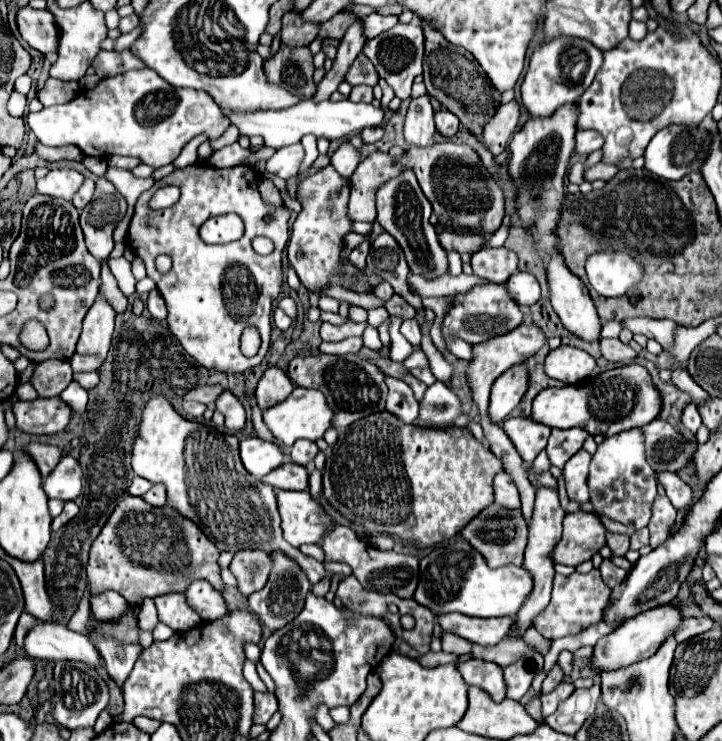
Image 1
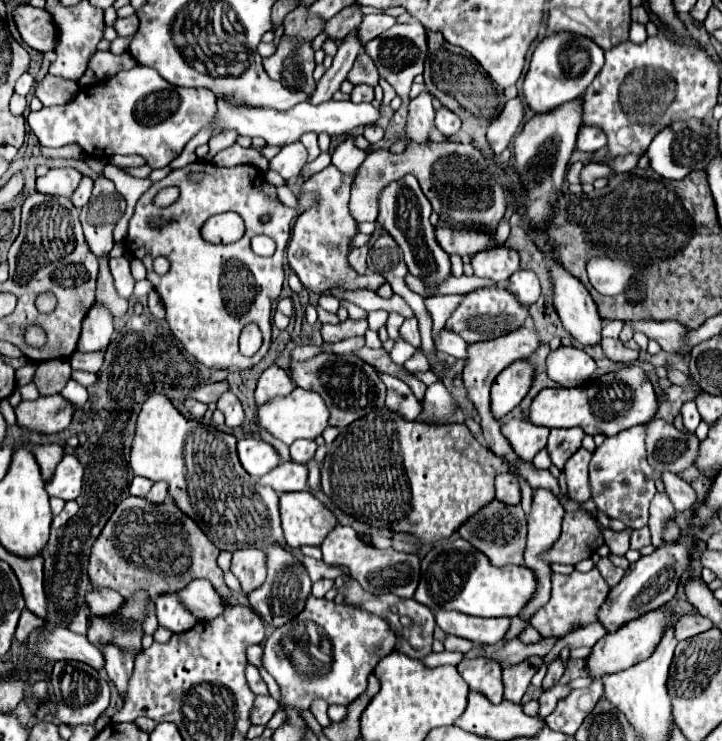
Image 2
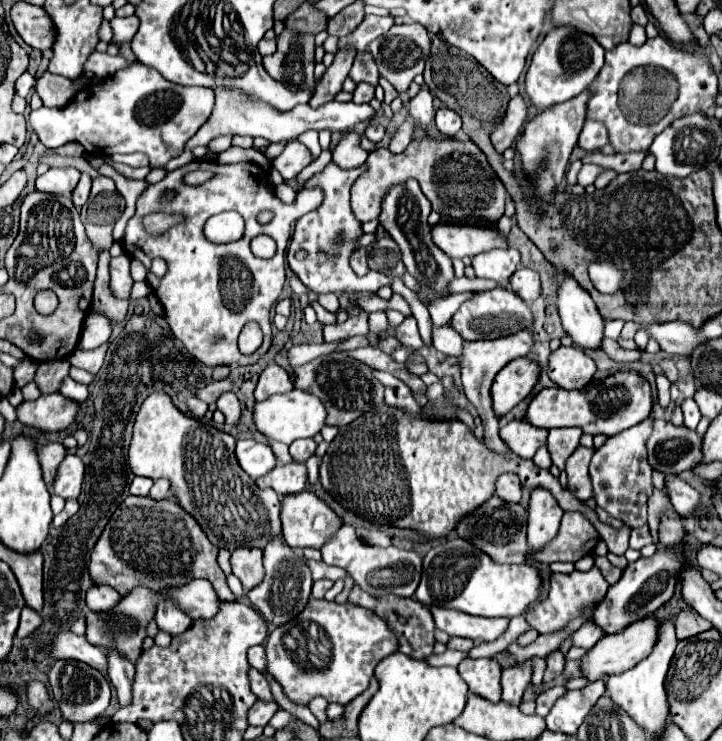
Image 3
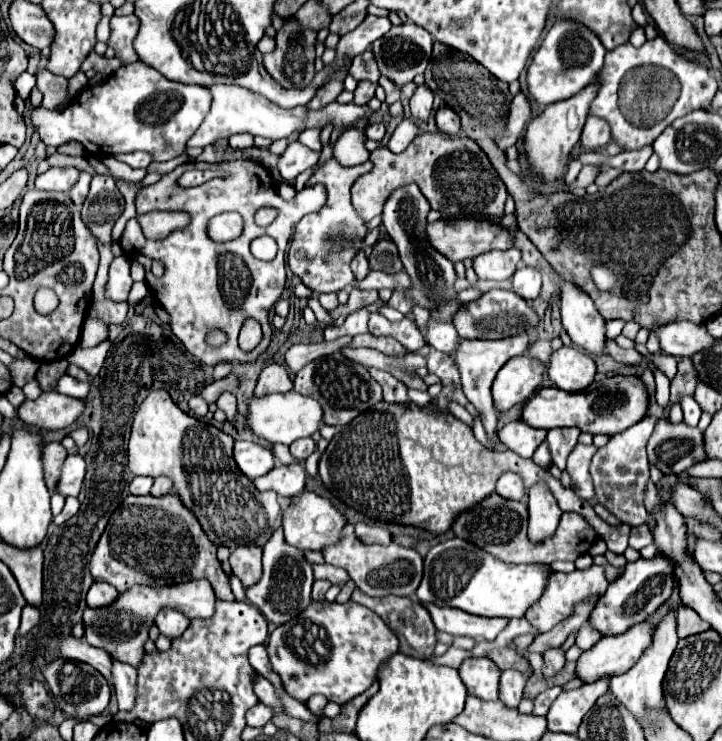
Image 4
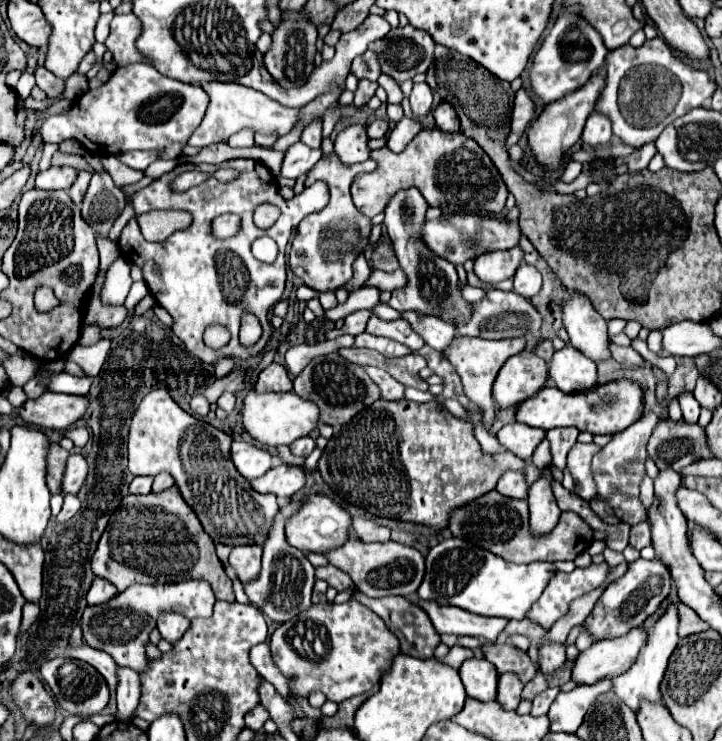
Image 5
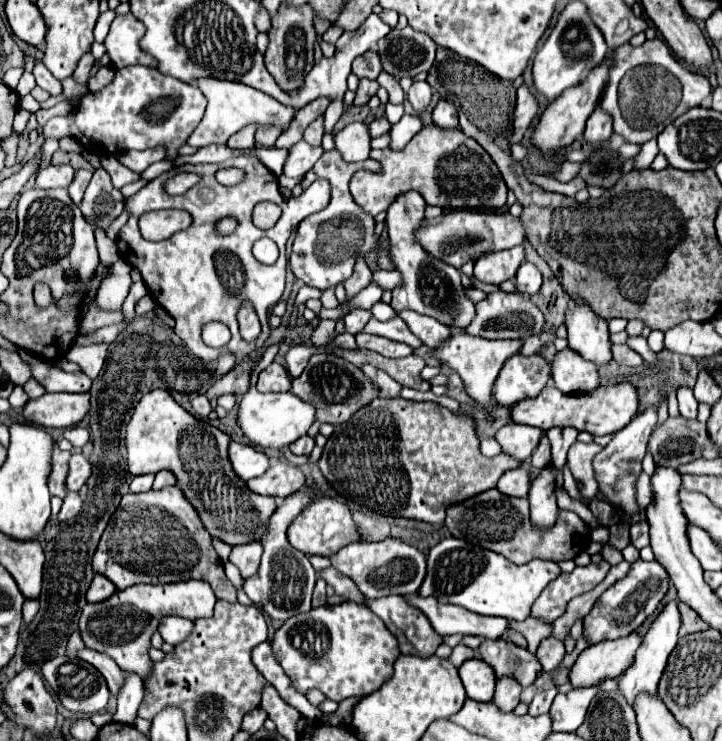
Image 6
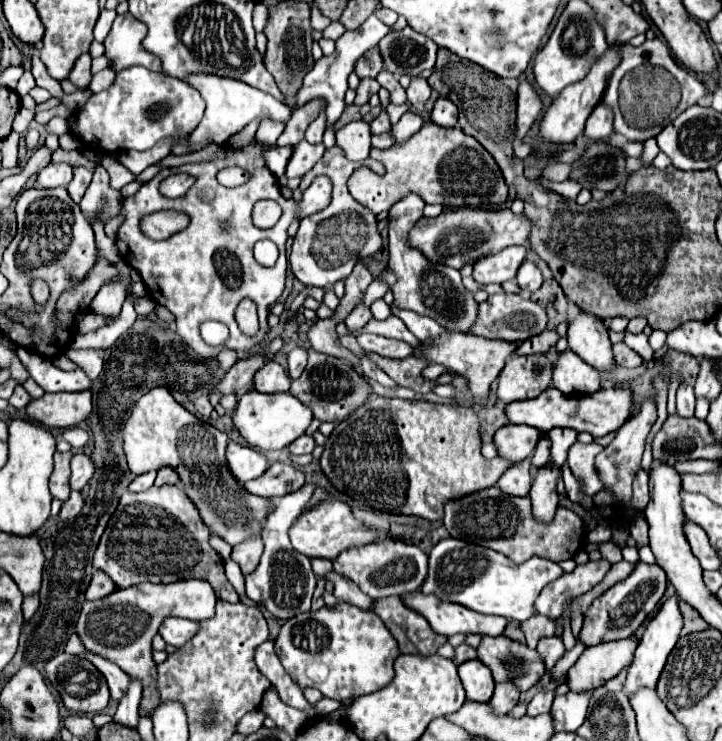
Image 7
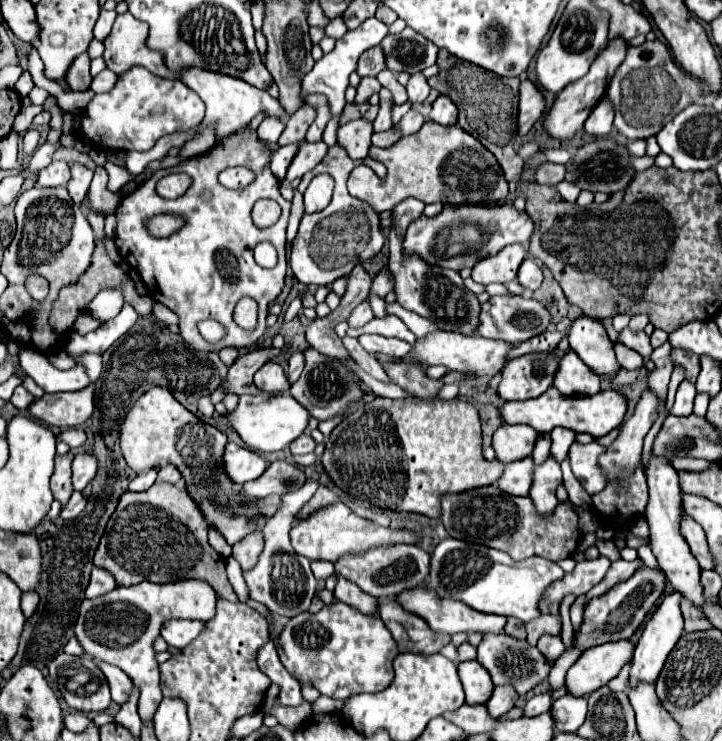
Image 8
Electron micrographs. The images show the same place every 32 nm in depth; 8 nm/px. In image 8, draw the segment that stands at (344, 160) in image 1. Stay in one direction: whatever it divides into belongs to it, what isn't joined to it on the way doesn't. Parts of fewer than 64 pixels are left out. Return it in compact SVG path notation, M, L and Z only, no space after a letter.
M364 118L352 120L338 128L338 144L346 148L352 160L364 160L368 156L370 136L372 136L372 124Z

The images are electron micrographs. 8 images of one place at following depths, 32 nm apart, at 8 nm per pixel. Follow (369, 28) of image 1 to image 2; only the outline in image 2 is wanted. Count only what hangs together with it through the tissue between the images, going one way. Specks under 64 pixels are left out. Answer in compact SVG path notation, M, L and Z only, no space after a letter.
M370 14L370 16L364 16L362 24L360 24L360 36L362 38L362 44L366 44L368 40L380 36L382 32L386 32L388 28L392 28L396 24L396 18L394 16L388 16L388 14Z

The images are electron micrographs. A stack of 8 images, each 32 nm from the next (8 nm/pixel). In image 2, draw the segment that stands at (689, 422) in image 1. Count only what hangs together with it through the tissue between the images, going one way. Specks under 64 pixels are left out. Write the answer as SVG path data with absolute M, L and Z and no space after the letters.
M690 400L690 402L686 402L686 404L682 406L682 420L684 420L684 426L686 426L688 430L696 430L698 424L702 422L702 418L700 418L700 414L698 414L698 410L696 410L696 402L694 402L694 400Z

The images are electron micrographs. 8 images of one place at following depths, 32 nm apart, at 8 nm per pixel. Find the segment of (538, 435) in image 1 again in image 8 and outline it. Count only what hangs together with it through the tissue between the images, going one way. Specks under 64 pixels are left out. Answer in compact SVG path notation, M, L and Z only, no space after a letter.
M502 424L492 438L496 458L502 462L514 462L528 458L534 450L538 432L528 426L508 426Z

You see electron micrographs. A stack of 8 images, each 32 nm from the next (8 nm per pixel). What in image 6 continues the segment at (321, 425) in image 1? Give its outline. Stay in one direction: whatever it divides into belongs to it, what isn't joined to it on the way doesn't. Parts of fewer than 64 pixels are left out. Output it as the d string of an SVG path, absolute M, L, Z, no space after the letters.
M281 342L272 344L264 352L259 364L251 373L251 388L244 394L244 398L240 402L240 410L238 410L238 424L240 424L242 432L250 438L250 442L254 446L262 446L262 448L290 446L294 440L304 436L308 432L308 428L314 424L314 420L316 420L316 408L312 404L304 402L304 400L300 400L296 394L292 394L292 392L262 394L255 388L259 373L274 361L280 345Z

